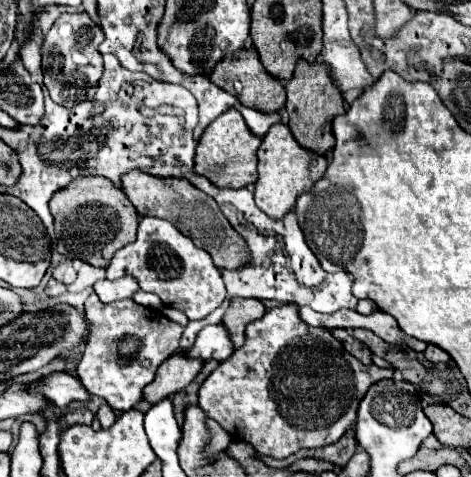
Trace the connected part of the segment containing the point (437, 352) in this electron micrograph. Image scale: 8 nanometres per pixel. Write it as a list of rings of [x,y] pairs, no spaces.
[[[428,344],[428,348],[424,350],[424,356],[426,356],[430,362],[434,362],[434,364],[440,364],[440,362],[448,362],[448,360],[450,360],[450,356],[448,356],[442,348],[438,348],[438,346],[434,346],[434,344]]]

